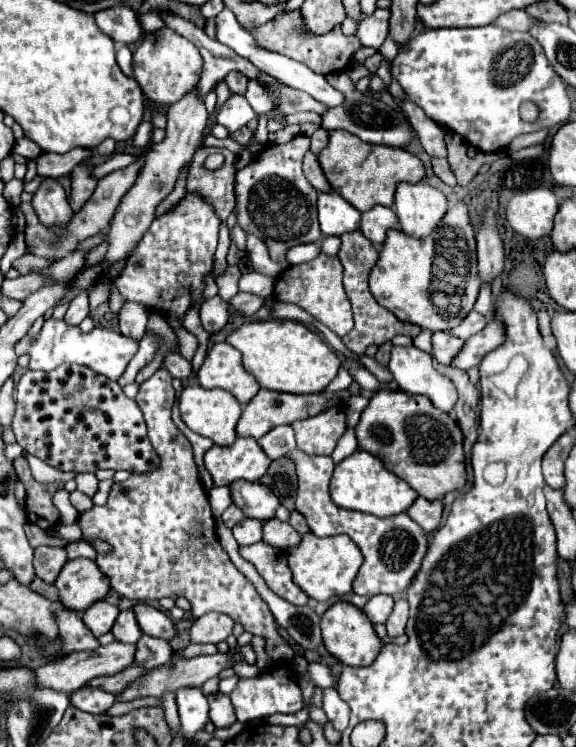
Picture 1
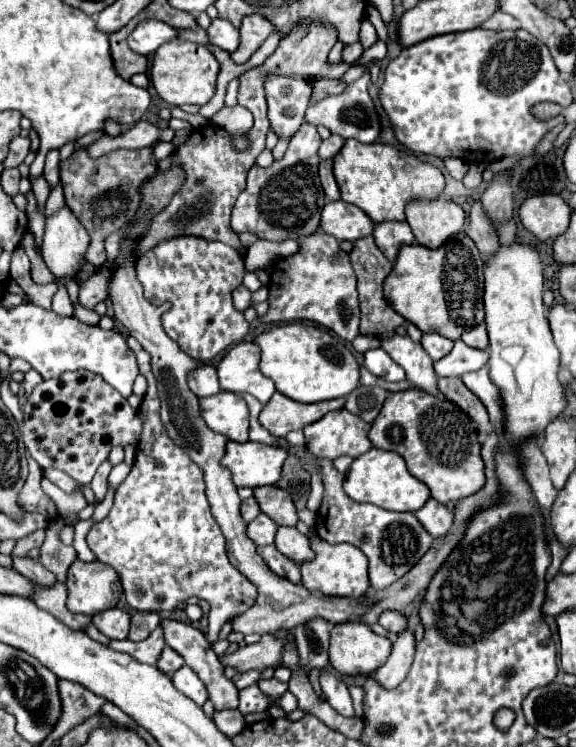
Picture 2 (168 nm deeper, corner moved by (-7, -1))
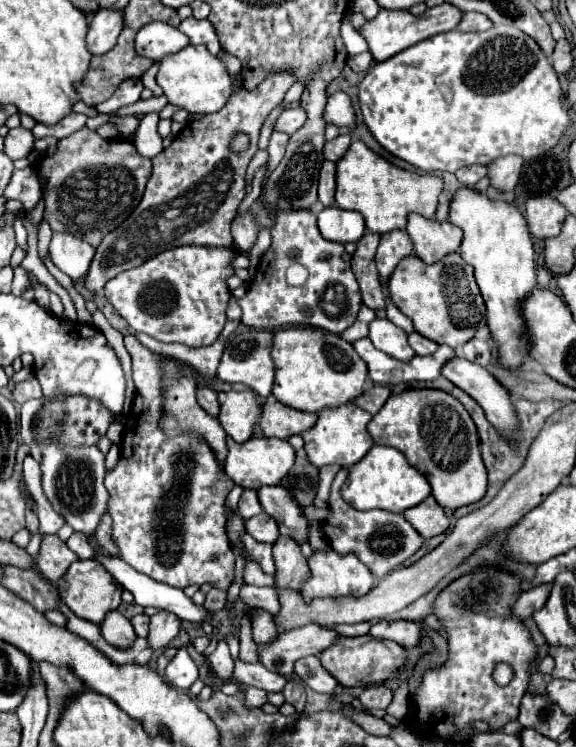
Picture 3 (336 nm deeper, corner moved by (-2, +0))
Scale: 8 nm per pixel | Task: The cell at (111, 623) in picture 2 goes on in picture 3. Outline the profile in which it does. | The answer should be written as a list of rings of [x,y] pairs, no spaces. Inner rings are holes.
[[[110,611],[104,617],[104,621],[100,623],[100,633],[110,645],[120,647],[120,649],[130,647],[130,643],[136,639],[132,623],[120,611]]]

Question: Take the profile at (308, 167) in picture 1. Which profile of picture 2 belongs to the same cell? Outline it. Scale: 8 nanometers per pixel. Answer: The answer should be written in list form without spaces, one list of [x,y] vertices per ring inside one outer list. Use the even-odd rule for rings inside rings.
[[[331,160],[319,162],[319,178],[321,178],[321,186],[325,190],[327,200],[337,200],[339,198],[339,186],[337,186],[335,176],[333,176],[333,162]]]

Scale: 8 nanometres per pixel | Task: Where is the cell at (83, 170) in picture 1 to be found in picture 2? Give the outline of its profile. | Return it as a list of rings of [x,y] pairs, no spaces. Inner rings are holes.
[[[79,148],[61,164],[61,184],[67,208],[77,214],[81,224],[91,236],[87,250],[87,262],[101,266],[107,258],[103,242],[117,228],[127,226],[141,206],[141,184],[153,178],[157,172],[157,160],[153,158],[153,148],[141,150],[115,150],[101,158],[91,158],[87,148]]]

